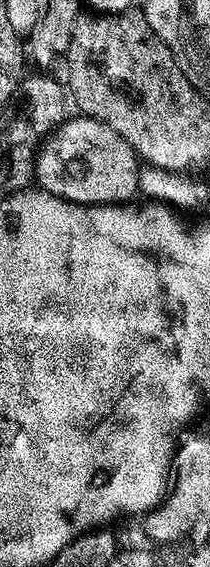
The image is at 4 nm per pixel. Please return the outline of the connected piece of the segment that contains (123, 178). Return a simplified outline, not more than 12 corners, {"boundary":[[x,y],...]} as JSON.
{"boundary":[[66,118],[36,186],[73,203],[139,191],[137,152],[98,119]]}

